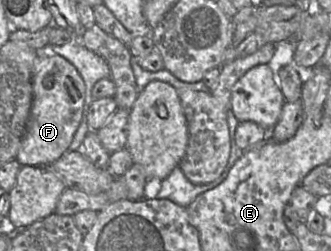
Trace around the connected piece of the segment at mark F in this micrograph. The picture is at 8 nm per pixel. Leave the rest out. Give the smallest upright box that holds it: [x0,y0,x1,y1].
[16,51,85,166]

